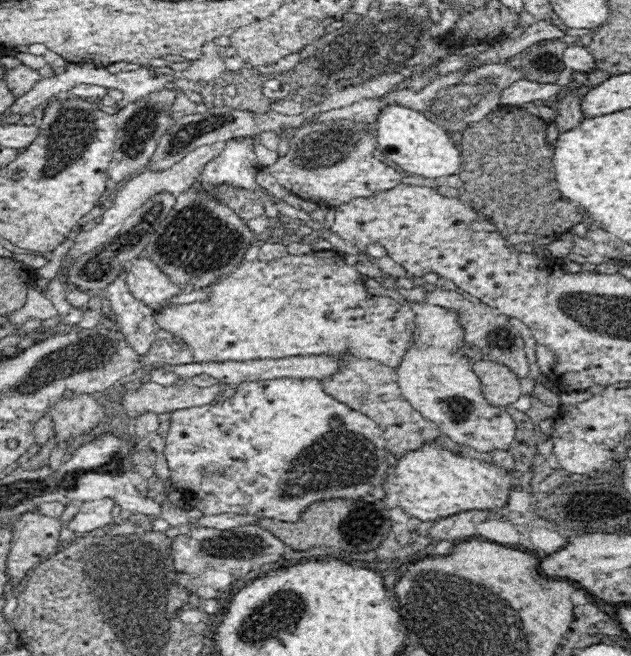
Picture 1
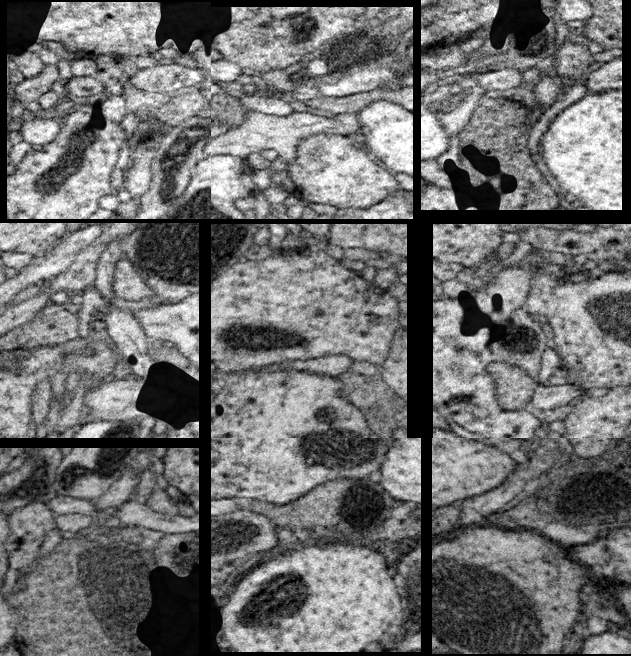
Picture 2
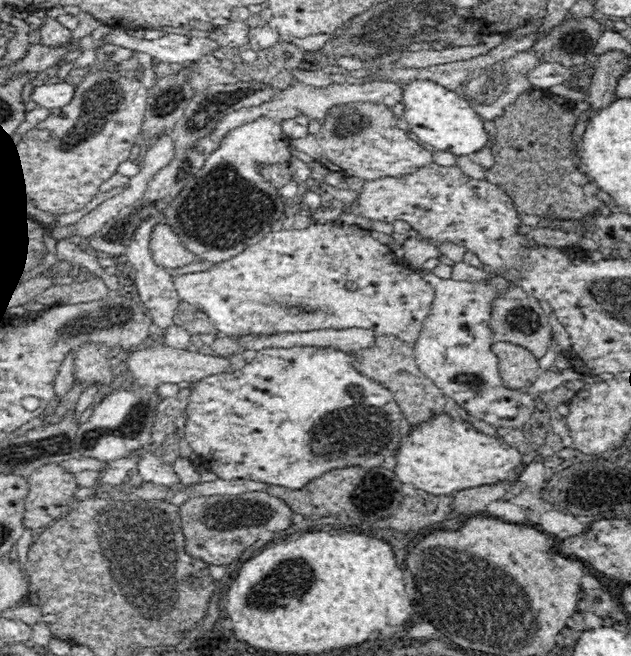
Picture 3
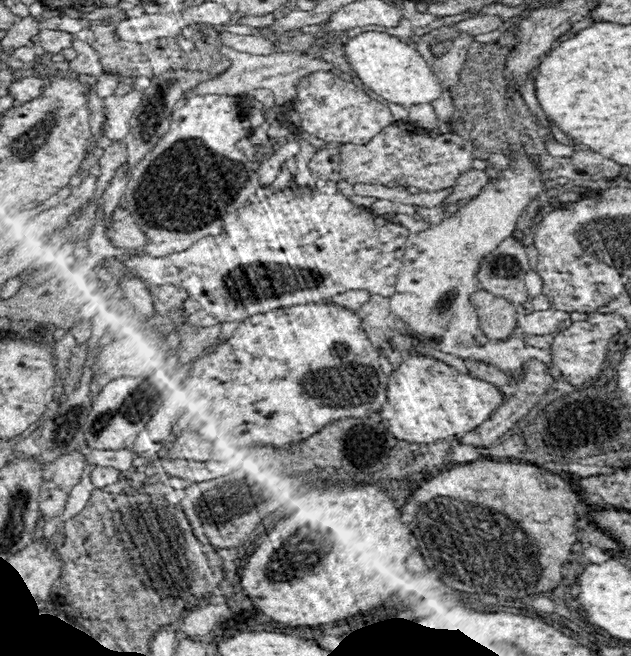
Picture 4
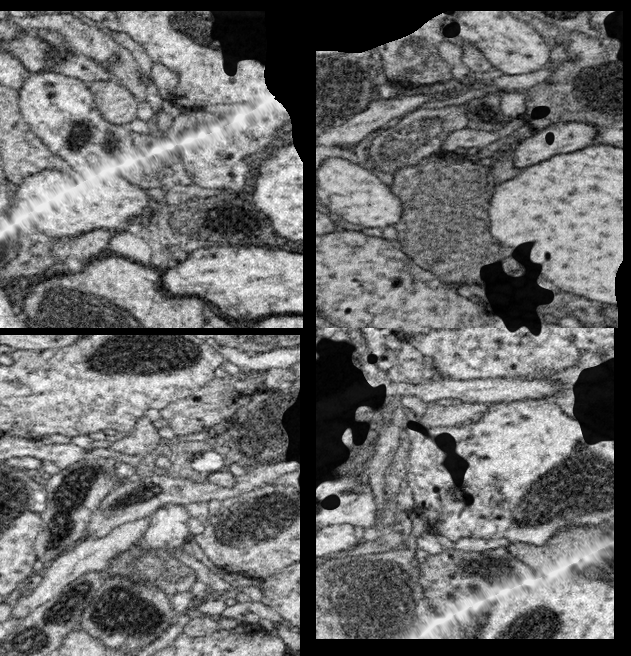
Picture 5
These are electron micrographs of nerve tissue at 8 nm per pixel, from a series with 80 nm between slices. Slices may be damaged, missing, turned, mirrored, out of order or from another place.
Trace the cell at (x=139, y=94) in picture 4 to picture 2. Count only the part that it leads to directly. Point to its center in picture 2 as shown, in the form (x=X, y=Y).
(x=139, y=180)

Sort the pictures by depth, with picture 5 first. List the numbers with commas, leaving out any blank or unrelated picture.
5, 1, 3, 2, 4

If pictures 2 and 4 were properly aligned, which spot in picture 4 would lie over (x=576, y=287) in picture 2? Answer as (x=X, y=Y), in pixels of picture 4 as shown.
(x=554, y=214)

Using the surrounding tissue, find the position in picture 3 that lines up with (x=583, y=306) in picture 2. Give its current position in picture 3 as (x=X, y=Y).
(x=592, y=288)

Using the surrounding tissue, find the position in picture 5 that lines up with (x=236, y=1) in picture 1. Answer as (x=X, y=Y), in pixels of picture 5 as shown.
(x=166, y=371)

